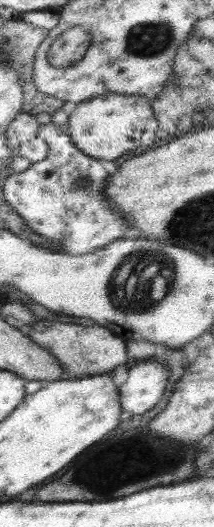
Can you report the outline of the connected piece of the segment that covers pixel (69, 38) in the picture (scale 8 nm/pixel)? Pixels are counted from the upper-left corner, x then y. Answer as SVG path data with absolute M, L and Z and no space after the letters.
M71 27L52 44L49 52L50 63L55 68L67 68L78 63L86 54L91 36L85 27Z

